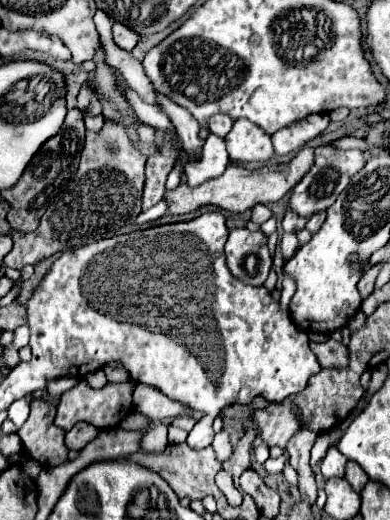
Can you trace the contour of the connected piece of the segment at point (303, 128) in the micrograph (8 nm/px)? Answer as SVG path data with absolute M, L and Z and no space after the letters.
M326 113L322 115L308 115L280 131L276 131L272 135L272 143L276 149L276 155L286 155L294 149L298 149L300 145L304 145L306 141L314 139L316 135L320 135L330 123L330 117Z

